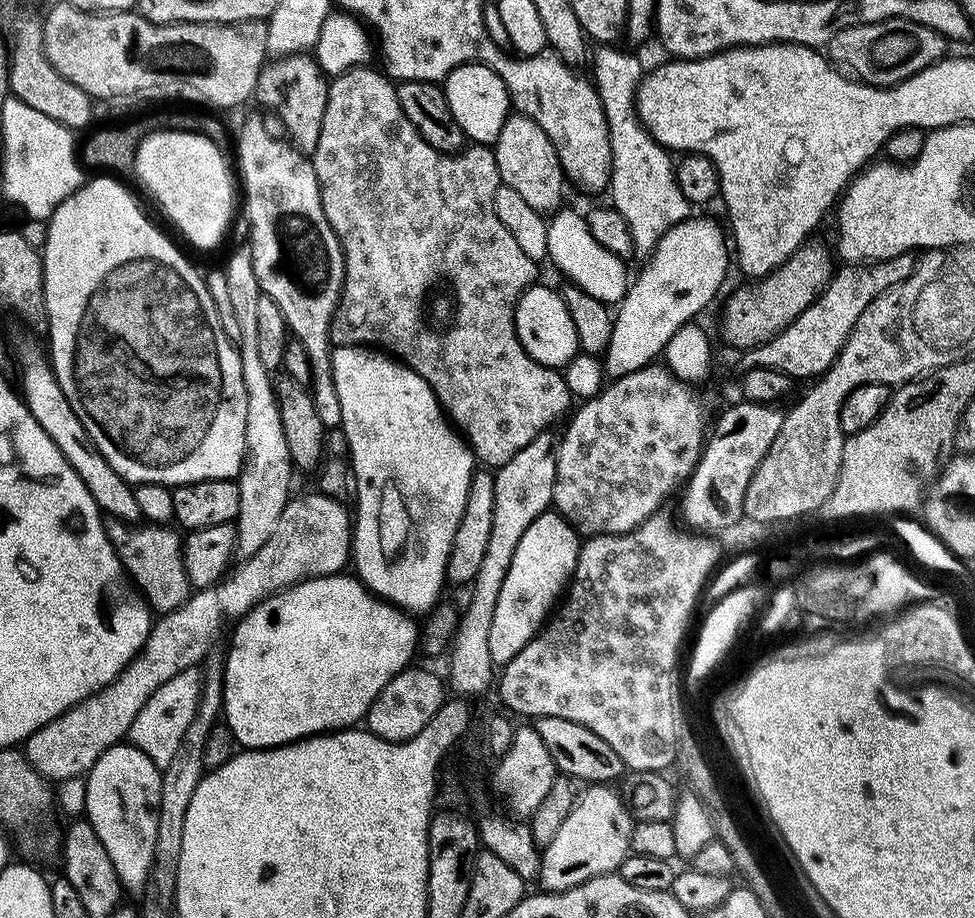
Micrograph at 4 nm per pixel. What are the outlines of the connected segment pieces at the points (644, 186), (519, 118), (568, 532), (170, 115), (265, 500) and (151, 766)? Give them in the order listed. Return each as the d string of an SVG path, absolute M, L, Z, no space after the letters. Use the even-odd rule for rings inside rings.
M595 45L590 52L590 76L606 114L611 144L611 182L608 187L611 205L630 226L633 255L647 259L656 244L678 221L691 215L692 205L680 189L671 155L640 123L635 109L636 88L644 77L641 62L632 54L613 45Z
M509 114L498 134L494 151L501 185L518 193L531 208L542 214L551 214L565 203L564 167L550 138L546 138L546 130L542 130L538 122L519 114Z
M554 510L544 511L526 528L514 550L490 622L488 650L493 665L508 664L543 627L576 568L580 545L579 533Z
M188 110L192 112L160 112L157 116L148 116L145 120L132 120L129 124L120 124L117 128L100 128L97 132L89 131L87 133L88 141L82 144L82 160L85 165L88 164L92 168L100 168L96 170L103 170L108 174L120 174L116 172L124 172L133 167L136 162L136 151L138 146L144 141L145 136L149 132L155 132L157 129L167 130L169 132L197 132L200 136L205 136L210 142L214 142L214 146L218 146L220 149L227 149L228 144L228 132L224 129L224 124L219 120L219 115L209 114L204 110Z
M251 251L236 252L228 260L228 265L222 268L226 278L226 295L230 298L230 306L234 309L234 315L238 318L240 327L240 339L238 351L242 362L242 378L246 386L246 446L244 447L244 464L240 468L238 483L240 485L240 509L234 521L236 529L236 552L241 557L253 556L274 534L274 526L278 526L278 518L282 510L288 505L290 491L288 487L292 484L292 472L294 465L291 460L290 450L287 449L286 434L283 433L282 418L279 414L279 402L276 400L276 389L273 377L266 366L262 366L262 358L258 354L256 345L256 327L258 326L258 298L262 294L258 286L258 278L254 278L254 262Z
M121 742L115 744L110 750L106 750L102 754L102 758L98 758L98 762L92 768L90 773L90 795L86 798L86 806L84 807L86 818L94 826L98 838L102 838L102 846L106 846L106 854L110 854L110 862L114 862L114 870L118 874L121 885L125 889L140 888L149 883L152 875L152 863L156 861L156 839L158 838L158 810L160 809L160 799L162 798L162 772L157 768L156 763L148 757L140 748L135 748L130 742Z

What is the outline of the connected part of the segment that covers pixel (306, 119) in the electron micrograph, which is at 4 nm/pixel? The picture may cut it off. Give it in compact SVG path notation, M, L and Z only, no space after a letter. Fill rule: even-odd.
M308 54L286 55L272 58L258 74L254 93L285 128L287 139L300 152L310 154L318 146L318 134L322 130L322 114L326 114L326 98L329 81L315 59Z

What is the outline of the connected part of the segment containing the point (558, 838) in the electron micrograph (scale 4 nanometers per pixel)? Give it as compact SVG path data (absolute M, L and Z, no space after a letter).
M588 786L585 789L573 803L566 822L558 826L558 834L554 834L549 844L543 845L538 873L541 889L564 892L596 876L615 873L624 857L629 855L629 837L625 833L623 836L616 825L616 819L624 812L621 793L611 792L608 786Z

